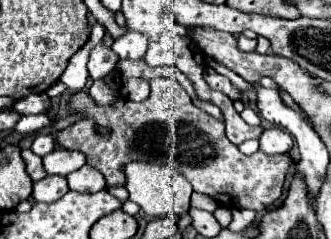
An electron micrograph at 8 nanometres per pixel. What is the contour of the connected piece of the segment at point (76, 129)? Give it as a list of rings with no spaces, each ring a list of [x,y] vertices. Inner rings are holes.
[[[157,77],[149,81],[151,95],[145,101],[131,101],[125,97],[119,97],[111,105],[97,105],[95,99],[85,93],[77,91],[69,99],[69,109],[73,115],[79,115],[81,121],[75,121],[73,125],[57,131],[57,143],[65,149],[77,149],[87,155],[87,165],[103,173],[107,187],[125,187],[125,163],[131,161],[153,161],[161,165],[177,165],[177,169],[185,175],[185,179],[195,187],[195,191],[201,191],[209,197],[213,197],[217,203],[225,203],[225,207],[231,209],[251,209],[251,211],[267,211],[283,193],[283,183],[289,173],[289,169],[295,165],[295,161],[289,155],[265,155],[261,151],[253,155],[243,155],[237,145],[233,145],[223,129],[223,123],[195,107],[189,99],[189,95],[181,89],[181,85],[173,79]],[[95,125],[105,125],[111,129],[111,135],[105,139],[95,133]]]

